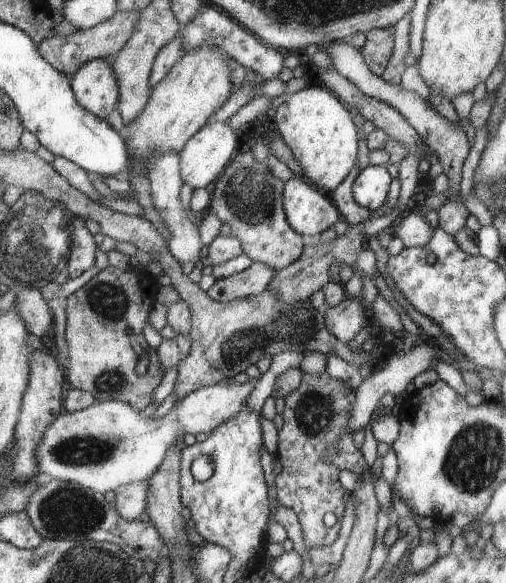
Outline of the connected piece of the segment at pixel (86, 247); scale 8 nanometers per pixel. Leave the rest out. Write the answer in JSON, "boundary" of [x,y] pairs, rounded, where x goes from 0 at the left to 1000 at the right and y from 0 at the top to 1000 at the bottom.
{"boundary":[[[142,372],[142,395],[138,403],[138,425],[132,446],[132,465],[136,477],[156,475],[174,465],[176,458],[188,451],[188,410],[168,388],[166,372]]]}

